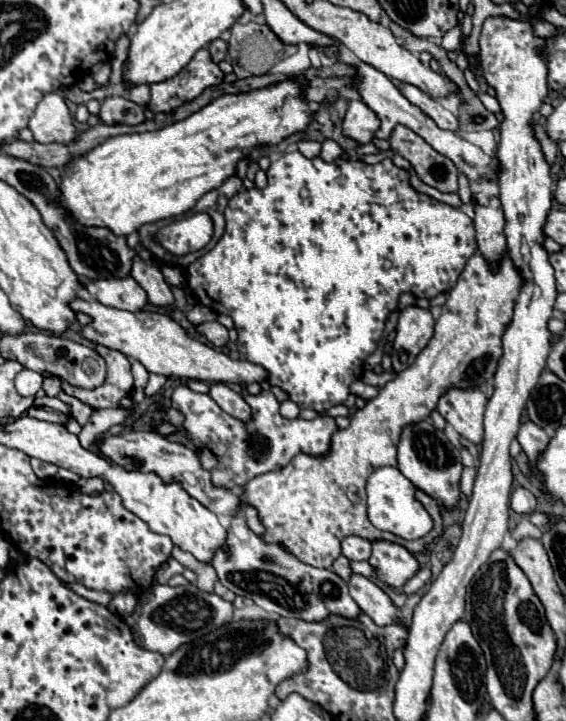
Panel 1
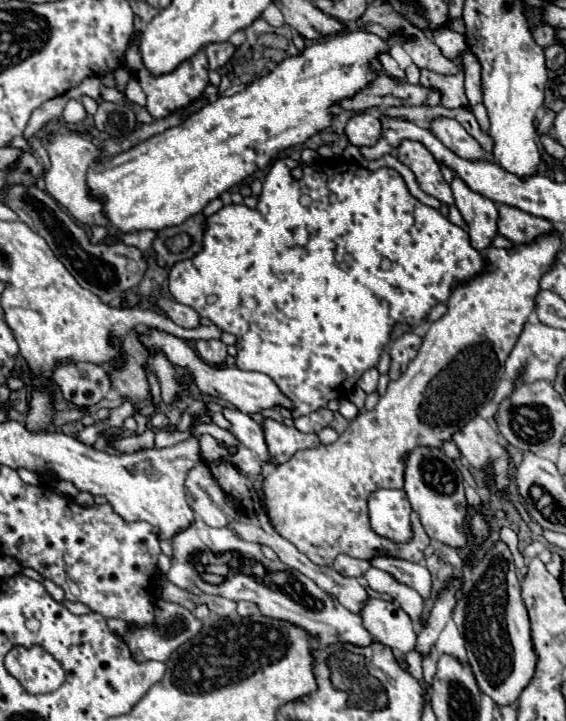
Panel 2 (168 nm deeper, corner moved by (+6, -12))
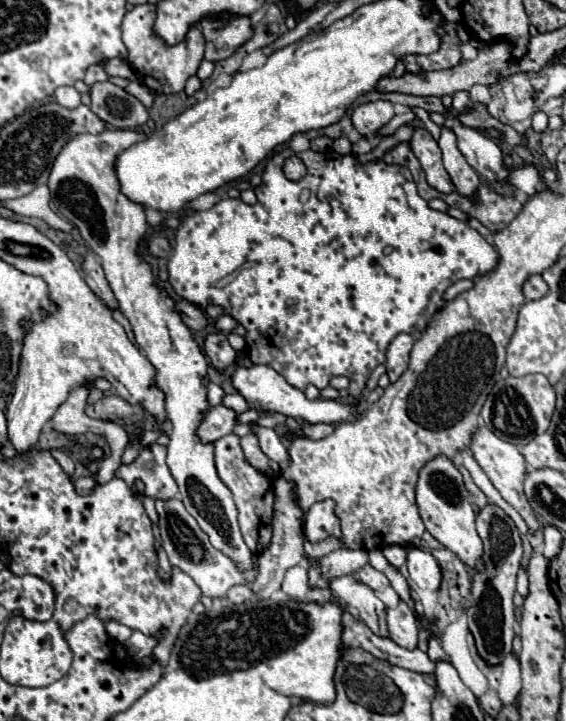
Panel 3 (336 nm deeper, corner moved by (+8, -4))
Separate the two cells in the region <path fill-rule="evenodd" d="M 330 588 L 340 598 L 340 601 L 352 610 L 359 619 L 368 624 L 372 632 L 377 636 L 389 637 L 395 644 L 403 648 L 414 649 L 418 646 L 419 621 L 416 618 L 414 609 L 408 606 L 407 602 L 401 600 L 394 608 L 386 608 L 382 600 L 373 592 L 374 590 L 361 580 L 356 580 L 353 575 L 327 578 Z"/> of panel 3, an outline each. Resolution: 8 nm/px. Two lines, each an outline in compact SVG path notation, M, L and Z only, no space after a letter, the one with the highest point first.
M353 575L327 578L330 588L340 601L352 610L359 619L368 624L377 636L389 637L386 627L386 607L374 590Z
M401 600L394 608L386 608L386 627L389 639L403 648L414 649L418 646L419 621L414 609Z

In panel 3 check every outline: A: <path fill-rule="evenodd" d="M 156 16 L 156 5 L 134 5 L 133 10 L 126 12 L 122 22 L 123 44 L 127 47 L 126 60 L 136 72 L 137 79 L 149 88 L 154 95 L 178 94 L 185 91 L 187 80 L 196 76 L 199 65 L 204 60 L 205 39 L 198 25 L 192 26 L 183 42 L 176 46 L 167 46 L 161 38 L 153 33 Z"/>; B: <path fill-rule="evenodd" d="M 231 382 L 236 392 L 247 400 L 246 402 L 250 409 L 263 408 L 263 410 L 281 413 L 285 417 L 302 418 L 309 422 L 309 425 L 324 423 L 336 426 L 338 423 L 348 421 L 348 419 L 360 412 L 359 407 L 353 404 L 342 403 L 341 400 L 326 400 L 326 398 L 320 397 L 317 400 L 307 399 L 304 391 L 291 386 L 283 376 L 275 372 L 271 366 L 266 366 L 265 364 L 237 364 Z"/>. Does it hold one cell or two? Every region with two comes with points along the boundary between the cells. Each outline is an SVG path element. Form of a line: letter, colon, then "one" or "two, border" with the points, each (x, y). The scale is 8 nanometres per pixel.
A: one
B: one

